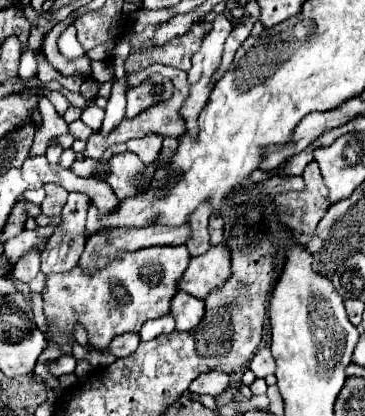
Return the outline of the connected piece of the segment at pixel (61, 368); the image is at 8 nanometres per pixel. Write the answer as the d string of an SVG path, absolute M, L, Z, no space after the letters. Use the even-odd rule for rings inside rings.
M63 354L53 366L49 366L49 372L55 376L63 376L63 374L73 374L75 372L75 356L73 354Z

